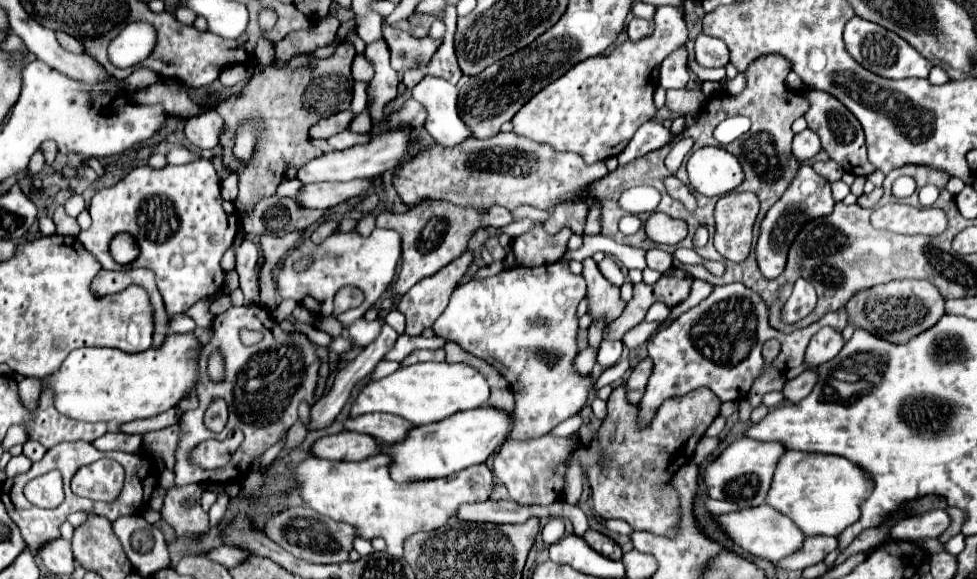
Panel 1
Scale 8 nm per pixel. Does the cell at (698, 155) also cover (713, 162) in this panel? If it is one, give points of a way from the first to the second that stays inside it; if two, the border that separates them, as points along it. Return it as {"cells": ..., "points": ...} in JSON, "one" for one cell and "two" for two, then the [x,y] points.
{"cells":"one","points":[[704,161]]}

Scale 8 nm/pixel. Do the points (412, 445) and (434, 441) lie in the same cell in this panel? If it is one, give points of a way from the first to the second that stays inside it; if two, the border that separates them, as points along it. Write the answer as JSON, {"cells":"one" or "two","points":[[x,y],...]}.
{"cells":"one","points":[[424,446]]}

